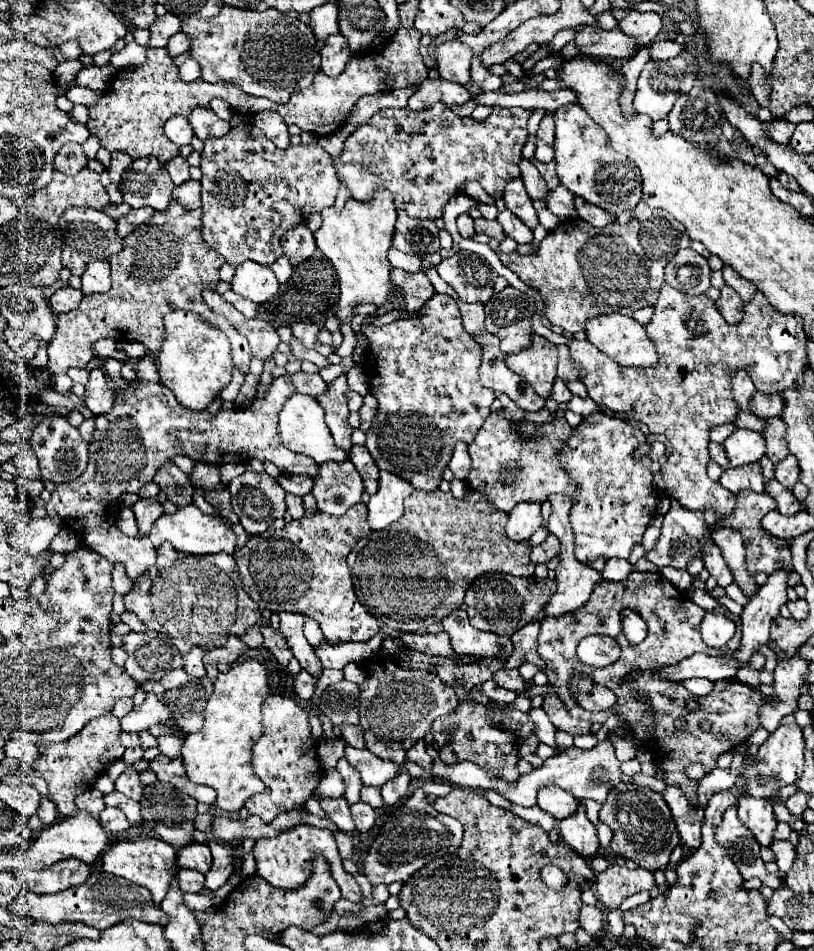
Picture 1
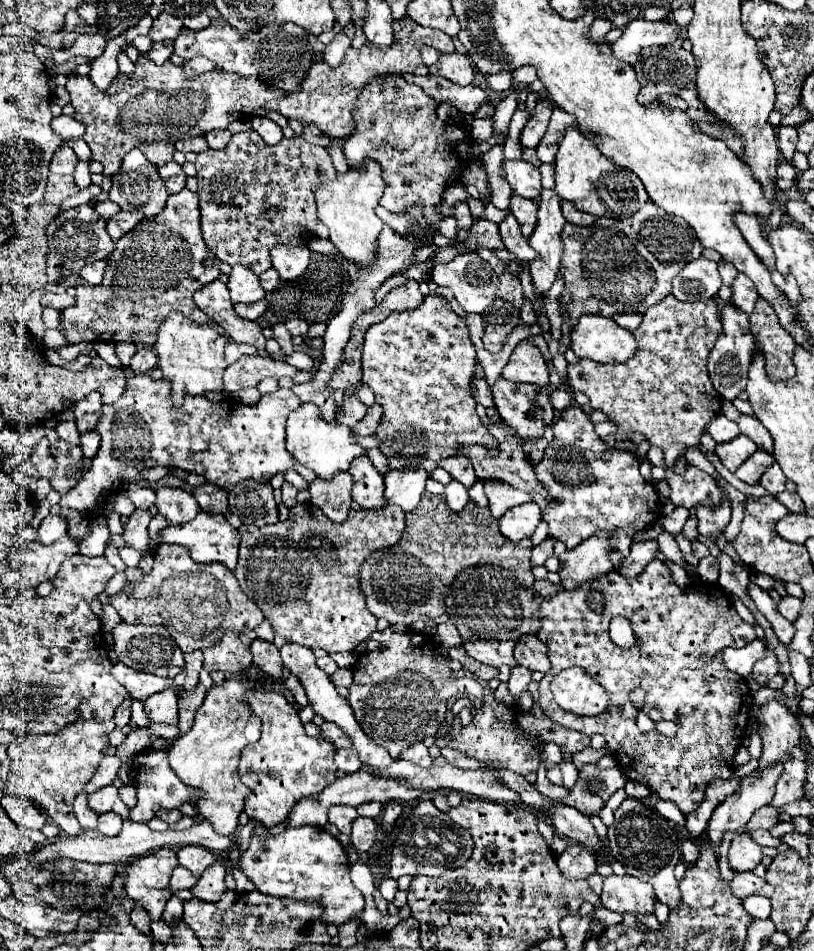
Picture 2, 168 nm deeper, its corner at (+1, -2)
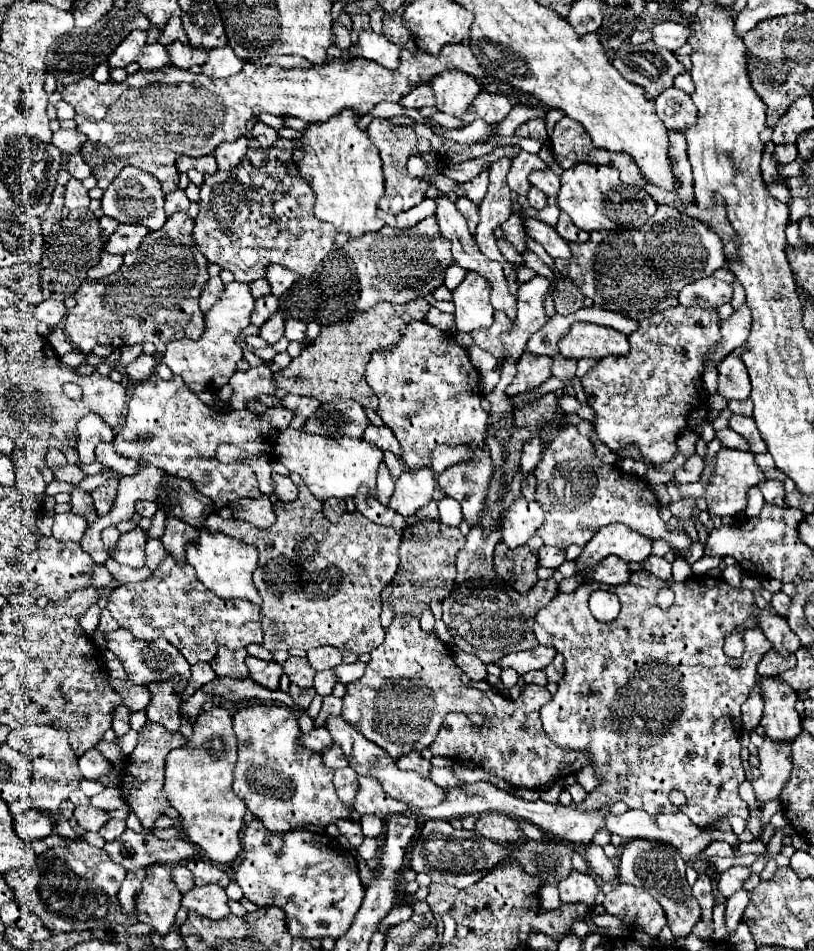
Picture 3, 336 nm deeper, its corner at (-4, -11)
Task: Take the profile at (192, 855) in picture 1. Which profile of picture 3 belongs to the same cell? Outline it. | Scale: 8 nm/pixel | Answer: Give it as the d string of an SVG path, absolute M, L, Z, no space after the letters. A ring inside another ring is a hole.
M190 859L186 861L186 867L194 873L194 879L196 879L196 885L208 885L208 883L216 883L216 885L222 885L224 889L228 887L230 879L224 871L220 871L214 863L210 861L202 861L202 859Z

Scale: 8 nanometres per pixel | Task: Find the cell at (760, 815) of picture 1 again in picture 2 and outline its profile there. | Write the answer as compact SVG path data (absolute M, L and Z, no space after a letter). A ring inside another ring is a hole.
M739 834L729 848L729 866L733 872L753 870L763 858L763 848L749 840L749 836Z

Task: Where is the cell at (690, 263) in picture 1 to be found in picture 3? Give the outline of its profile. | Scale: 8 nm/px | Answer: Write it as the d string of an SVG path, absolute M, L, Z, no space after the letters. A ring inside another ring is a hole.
M704 277L686 285L678 293L678 301L684 307L720 307L732 299L732 285L716 277Z

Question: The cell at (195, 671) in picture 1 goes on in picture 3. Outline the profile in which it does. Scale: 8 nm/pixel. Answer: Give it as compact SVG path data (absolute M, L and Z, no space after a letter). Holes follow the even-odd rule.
M200 661L192 667L192 677L184 689L184 699L190 699L202 685L206 685L208 681L214 681L216 673L212 671L212 667L206 661Z

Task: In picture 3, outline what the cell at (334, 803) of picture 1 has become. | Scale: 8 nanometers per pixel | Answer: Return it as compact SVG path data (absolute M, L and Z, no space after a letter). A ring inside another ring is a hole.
M342 819L342 821L336 821L336 827L338 827L338 831L350 841L352 847L358 847L358 845L362 843L364 835L362 835L362 827L360 827L360 823L350 821L350 819Z

